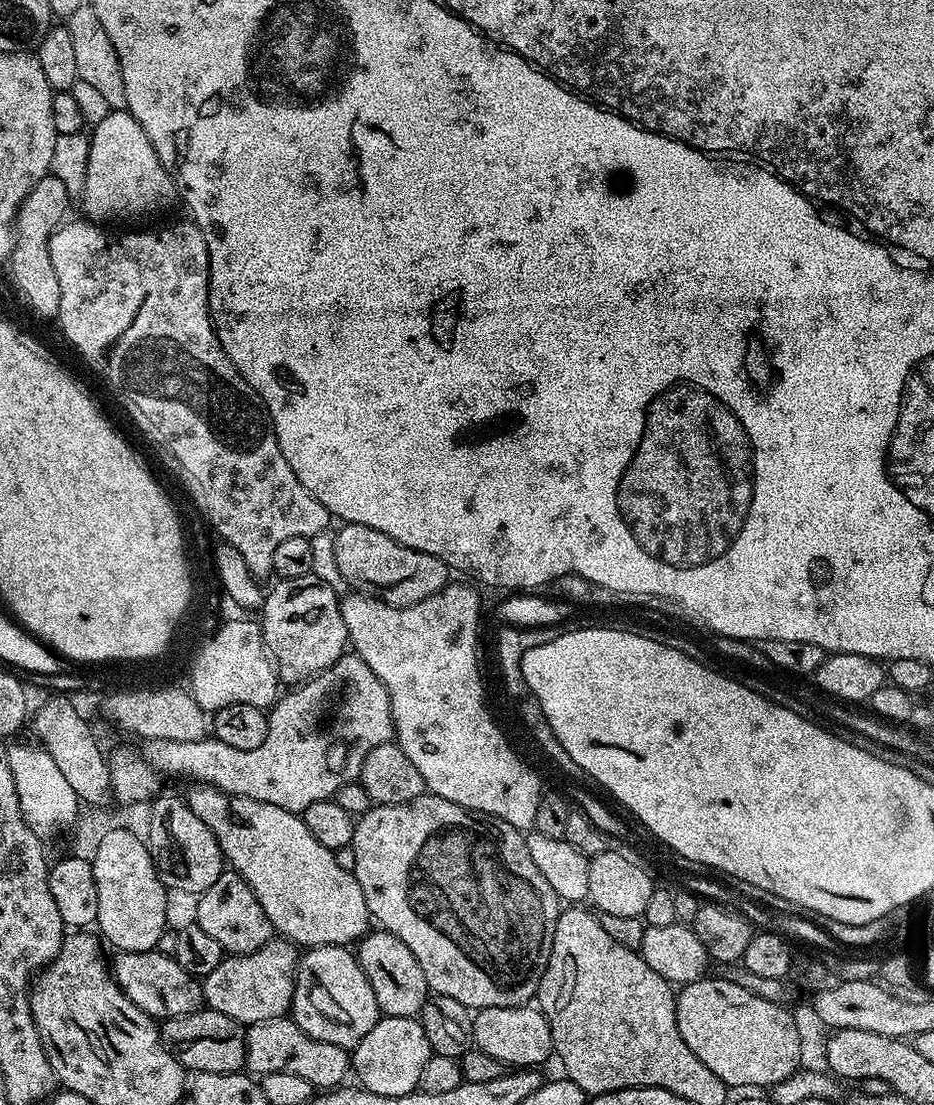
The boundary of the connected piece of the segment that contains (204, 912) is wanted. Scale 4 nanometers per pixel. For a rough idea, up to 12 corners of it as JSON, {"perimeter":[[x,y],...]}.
{"perimeter":[[226,870],[199,893],[195,923],[225,953],[273,939],[254,890]]}

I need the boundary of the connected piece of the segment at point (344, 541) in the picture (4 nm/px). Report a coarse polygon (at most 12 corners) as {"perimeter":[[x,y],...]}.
{"perimeter":[[344,524],[342,578],[409,608],[438,594],[450,569],[382,530]]}

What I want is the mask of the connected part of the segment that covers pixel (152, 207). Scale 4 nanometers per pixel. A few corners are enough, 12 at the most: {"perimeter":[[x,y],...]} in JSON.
{"perimeter":[[110,110],[90,132],[82,203],[132,220],[174,196],[146,130]]}

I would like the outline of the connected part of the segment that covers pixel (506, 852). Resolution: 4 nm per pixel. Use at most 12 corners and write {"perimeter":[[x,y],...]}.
{"perimeter":[[425,794],[356,821],[429,989],[527,1005],[562,901],[525,833]]}

